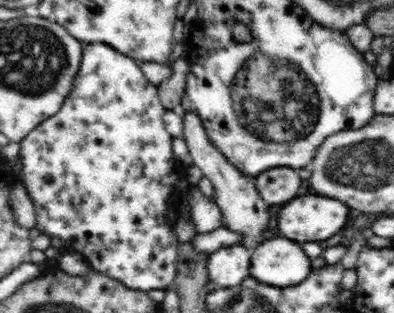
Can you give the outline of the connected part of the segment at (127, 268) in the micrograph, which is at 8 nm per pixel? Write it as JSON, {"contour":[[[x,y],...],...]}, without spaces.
{"contour":[[[85,43],[83,45],[82,60],[78,74],[74,78],[69,95],[64,100],[58,113],[50,118],[46,118],[42,124],[38,124],[24,140],[19,142],[19,158],[21,161],[21,172],[17,175],[17,182],[22,184],[27,190],[28,197],[34,204],[37,225],[40,233],[48,237],[60,239],[65,249],[69,252],[78,252],[84,257],[94,271],[102,273],[110,278],[114,278],[122,285],[134,290],[158,290],[168,289],[174,284],[176,278],[176,260],[178,260],[178,248],[181,244],[176,237],[174,226],[167,221],[167,214],[172,209],[172,188],[182,180],[187,180],[187,166],[181,165],[174,158],[172,153],[173,136],[166,130],[163,121],[166,109],[162,106],[158,89],[144,76],[141,66],[132,57],[118,52],[118,49],[101,43]]]}

